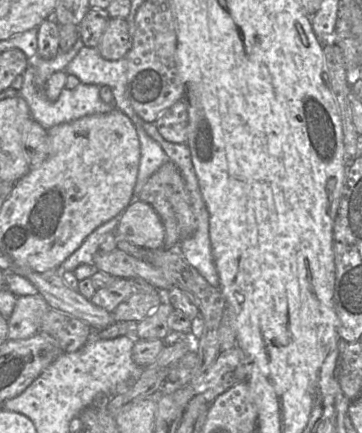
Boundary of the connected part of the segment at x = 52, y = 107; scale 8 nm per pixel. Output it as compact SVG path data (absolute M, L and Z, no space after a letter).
M31 64L24 71L22 77L23 83L21 89L19 90L20 96L28 105L31 119L39 123L47 130L60 124L76 121L85 116L107 113L115 109L112 104L107 104L101 100L99 95L100 87L97 85L80 83L74 89L68 89L65 87L61 91L58 99L54 102L51 102L47 98L45 91L38 88L35 84L35 73Z

